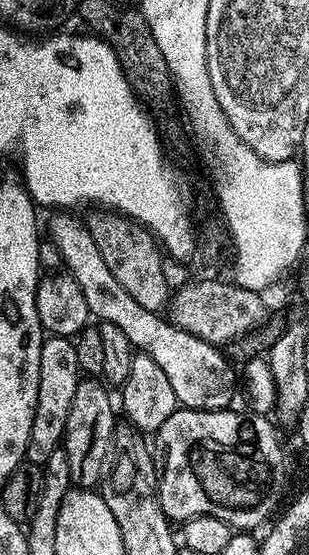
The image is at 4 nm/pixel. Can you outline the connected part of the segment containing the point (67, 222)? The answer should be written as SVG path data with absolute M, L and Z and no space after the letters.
M56 211L49 223L46 225L47 236L57 245L60 252L60 259L66 272L77 281L82 287L82 295L86 295L89 314L96 317L100 323L114 323L114 327L126 334L126 339L130 339L133 350L139 351L143 356L154 359L158 367L162 367L166 379L170 379L170 387L174 387L174 395L177 402L185 409L201 409L202 411L218 410L229 408L234 393L238 391L238 373L228 363L227 359L219 352L221 351L215 344L198 339L198 335L190 335L190 331L182 331L179 327L172 324L167 316L162 317L159 312L147 310L134 299L114 279L114 274L106 267L106 262L102 259L102 254L98 251L98 246L94 241L89 226L83 221L80 222L72 211Z

